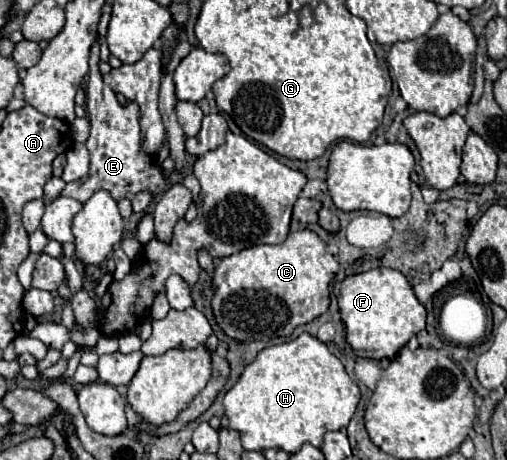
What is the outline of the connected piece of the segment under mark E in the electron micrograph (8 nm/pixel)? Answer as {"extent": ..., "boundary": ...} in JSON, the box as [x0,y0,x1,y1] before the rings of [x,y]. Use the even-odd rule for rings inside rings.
{"extent":[61,41,167,203],"boundary":[[[99,41],[93,43],[89,55],[89,81],[87,81],[85,109],[91,121],[91,135],[87,139],[87,149],[91,153],[91,171],[85,179],[67,183],[61,195],[85,203],[99,189],[109,191],[117,201],[133,199],[139,191],[151,191],[153,195],[161,193],[167,187],[167,183],[163,179],[163,173],[159,171],[157,157],[143,153],[139,145],[141,143],[139,107],[133,101],[129,101],[127,107],[121,107],[117,103],[115,93],[109,89],[109,85],[103,83],[103,75],[99,71]]]}

